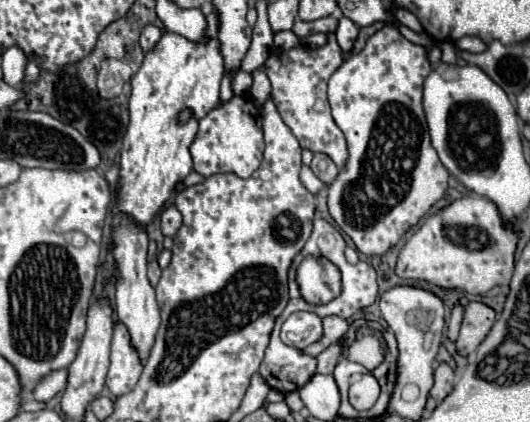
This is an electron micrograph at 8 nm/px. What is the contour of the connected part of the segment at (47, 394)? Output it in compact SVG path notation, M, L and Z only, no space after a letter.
M58 369L58 371L50 373L48 377L44 377L44 379L36 385L32 397L34 397L36 401L50 401L56 393L60 393L60 391L66 387L66 381L68 381L68 371L66 371L66 369Z

